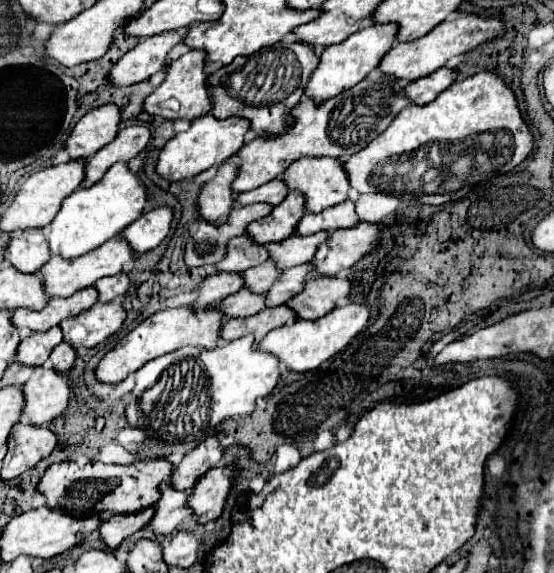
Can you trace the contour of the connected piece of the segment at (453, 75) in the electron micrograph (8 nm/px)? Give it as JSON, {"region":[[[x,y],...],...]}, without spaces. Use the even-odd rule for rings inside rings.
{"region":[[[437,69],[435,73],[417,79],[415,83],[411,83],[405,89],[405,97],[411,97],[411,101],[415,101],[417,105],[425,105],[431,103],[435,97],[439,97],[447,87],[451,87],[451,83],[457,79],[457,71],[453,69]]]}

